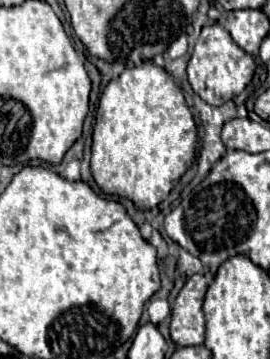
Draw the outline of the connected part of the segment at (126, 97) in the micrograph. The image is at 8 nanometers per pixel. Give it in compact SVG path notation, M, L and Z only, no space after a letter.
M145 62L125 70L105 86L99 98L91 152L91 174L101 192L129 198L139 210L151 210L169 196L193 164L197 130L183 92L163 68Z

